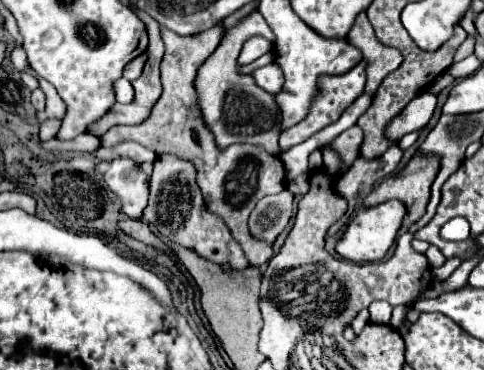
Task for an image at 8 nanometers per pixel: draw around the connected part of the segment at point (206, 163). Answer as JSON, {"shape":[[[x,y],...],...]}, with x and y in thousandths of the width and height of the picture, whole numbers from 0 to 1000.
{"shape":[[[450,62],[438,78],[393,95],[393,100],[372,100],[339,73],[331,73],[331,100],[339,111],[343,143],[331,170],[331,203],[335,203],[335,257],[326,278],[314,295],[314,311],[277,343],[231,343],[223,349],[207,381],[215,397],[236,397],[252,381],[281,381],[298,392],[302,403],[318,408],[326,424],[331,419],[364,419],[380,435],[393,435],[405,451],[405,495],[417,516],[421,549],[438,581],[450,581],[475,619],[479,641],[496,657],[517,722],[537,722],[545,716],[564,689],[564,659],[545,651],[529,651],[512,630],[512,581],[529,559],[533,538],[587,516],[591,500],[591,462],[587,441],[579,424],[550,414],[541,397],[508,392],[508,386],[483,386],[467,397],[467,408],[455,408],[426,349],[417,316],[401,295],[401,203],[405,186],[417,176],[417,165],[442,138],[442,122],[455,116],[459,105],[463,68]]]}

